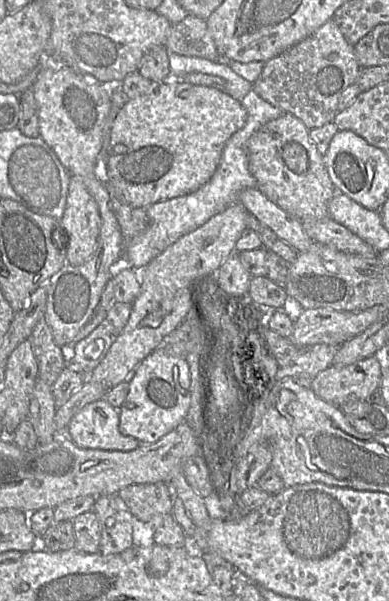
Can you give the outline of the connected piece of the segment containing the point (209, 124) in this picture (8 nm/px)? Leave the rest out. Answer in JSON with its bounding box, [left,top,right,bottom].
[99,78,246,206]

